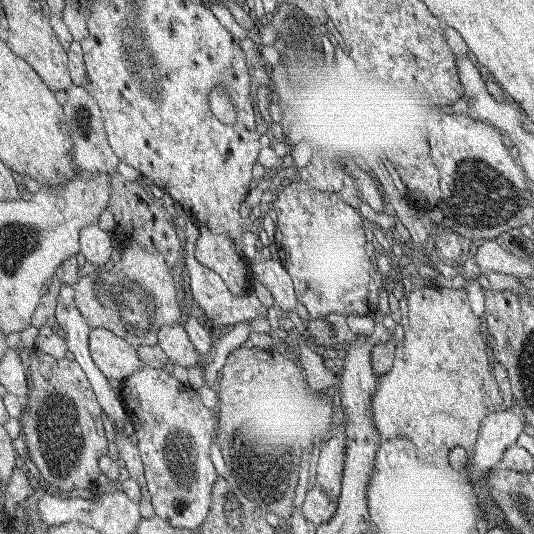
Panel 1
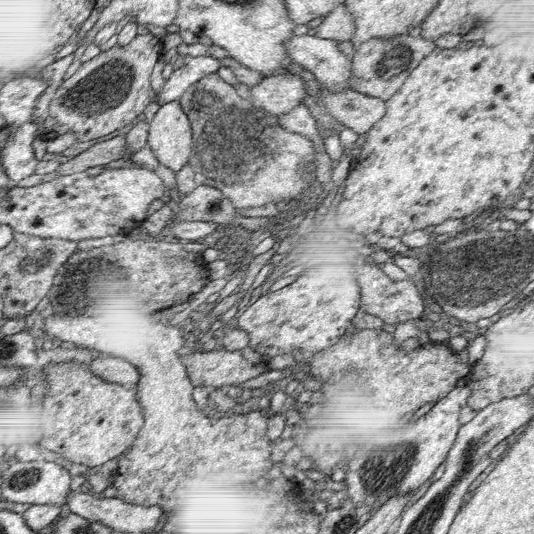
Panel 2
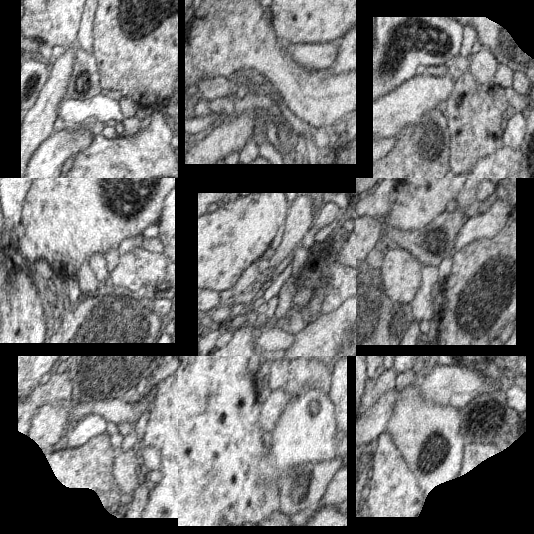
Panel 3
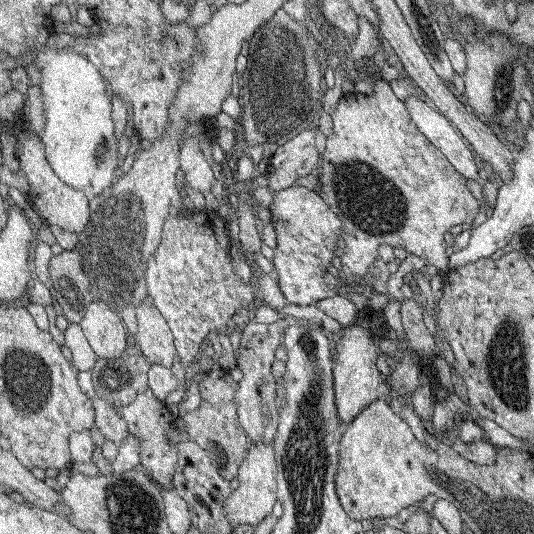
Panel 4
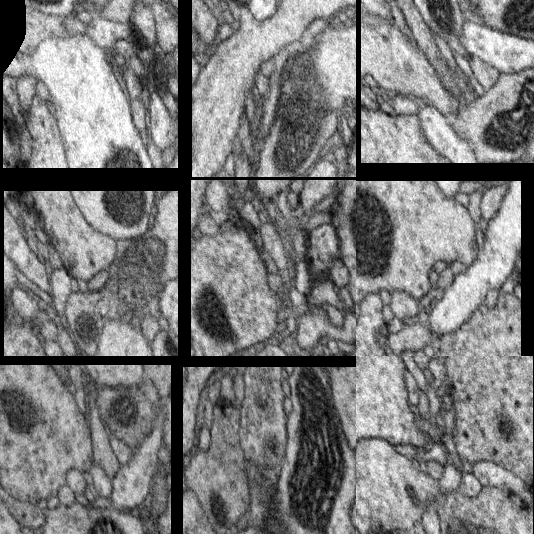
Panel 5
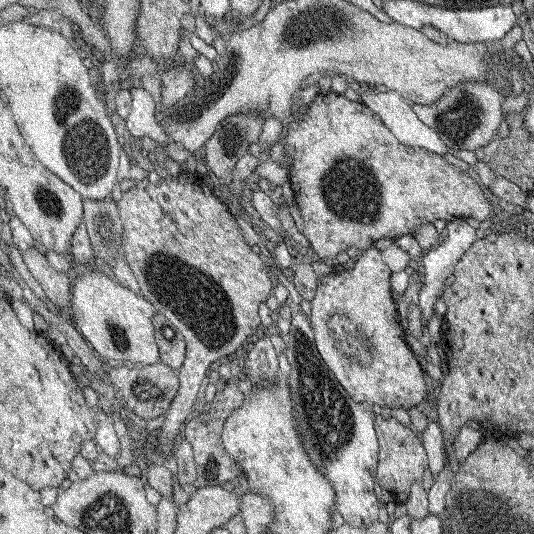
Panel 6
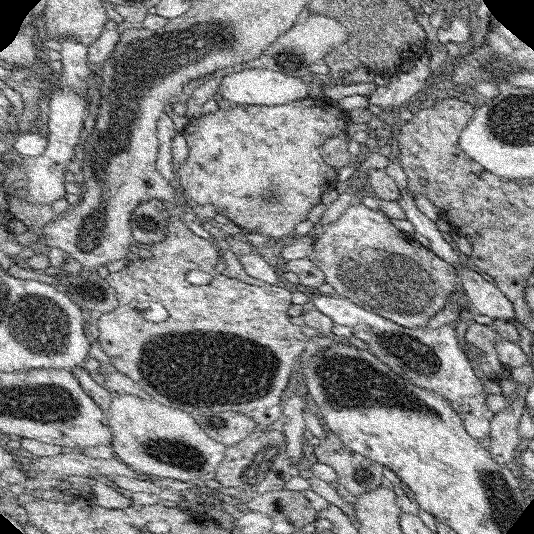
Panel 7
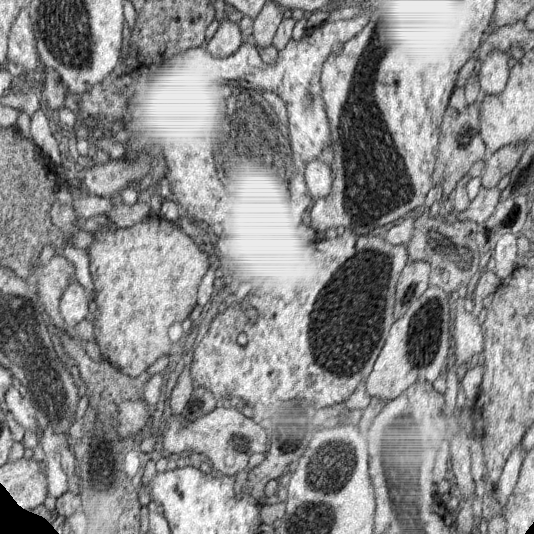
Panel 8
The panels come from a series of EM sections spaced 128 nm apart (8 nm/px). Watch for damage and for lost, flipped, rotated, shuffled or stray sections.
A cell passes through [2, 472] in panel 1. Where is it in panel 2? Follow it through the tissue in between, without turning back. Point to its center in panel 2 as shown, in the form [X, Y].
[146, 7]

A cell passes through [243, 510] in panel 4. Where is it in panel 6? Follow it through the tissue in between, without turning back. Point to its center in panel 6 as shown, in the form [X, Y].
[203, 515]

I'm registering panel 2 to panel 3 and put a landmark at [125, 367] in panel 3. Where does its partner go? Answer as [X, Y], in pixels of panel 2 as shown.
[489, 241]

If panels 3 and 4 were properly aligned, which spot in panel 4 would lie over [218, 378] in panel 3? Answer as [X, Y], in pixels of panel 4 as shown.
[176, 131]

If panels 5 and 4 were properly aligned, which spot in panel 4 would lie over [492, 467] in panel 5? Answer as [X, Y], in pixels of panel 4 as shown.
[496, 428]

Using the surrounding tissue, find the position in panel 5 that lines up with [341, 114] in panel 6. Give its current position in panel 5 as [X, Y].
[369, 127]

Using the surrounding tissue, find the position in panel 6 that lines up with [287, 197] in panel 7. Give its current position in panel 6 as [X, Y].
[345, 208]

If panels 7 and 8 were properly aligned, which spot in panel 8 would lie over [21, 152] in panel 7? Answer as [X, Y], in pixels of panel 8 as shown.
[155, 519]

